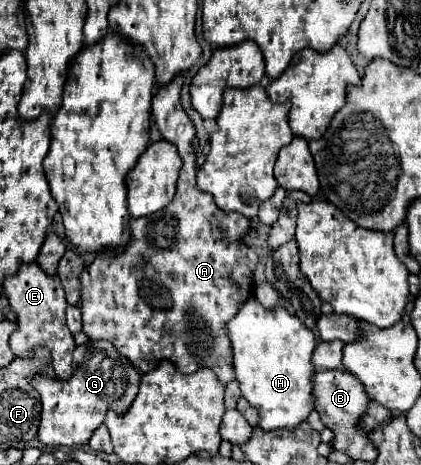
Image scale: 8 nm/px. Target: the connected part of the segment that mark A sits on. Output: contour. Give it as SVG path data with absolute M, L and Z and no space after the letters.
M179 74L175 80L171 80L171 84L163 84L163 88L155 88L153 92L153 118L159 126L159 132L163 134L165 140L169 140L171 144L177 146L181 158L183 158L183 168L181 168L181 174L179 174L179 180L177 180L177 192L175 192L175 198L173 202L155 212L155 214L149 214L149 216L143 216L143 218L131 218L131 240L129 244L121 250L121 252L115 252L115 250L103 250L95 256L93 264L89 264L83 272L81 272L81 312L83 312L83 332L87 334L89 340L109 340L115 344L115 348L127 356L131 360L131 364L139 370L139 372L149 372L151 368L155 368L159 364L159 360L167 358L171 362L175 362L177 370L179 372L185 372L185 374L191 374L195 372L197 368L205 366L205 368L211 368L215 372L215 376L219 378L221 384L229 384L233 380L233 356L231 356L231 342L225 334L225 324L237 314L237 310L243 306L243 302L253 294L253 270L255 270L255 264L257 264L257 254L249 252L249 248L243 244L243 234L249 230L249 224L251 220L247 220L245 216L239 216L239 214L225 214L223 210L219 210L213 202L213 196L199 190L195 186L195 154L193 154L193 148L191 148L191 140L195 136L195 128L189 120L189 116L185 114L185 110L181 108L181 102L179 102L179 92L181 92L181 86L183 86L183 74Z

